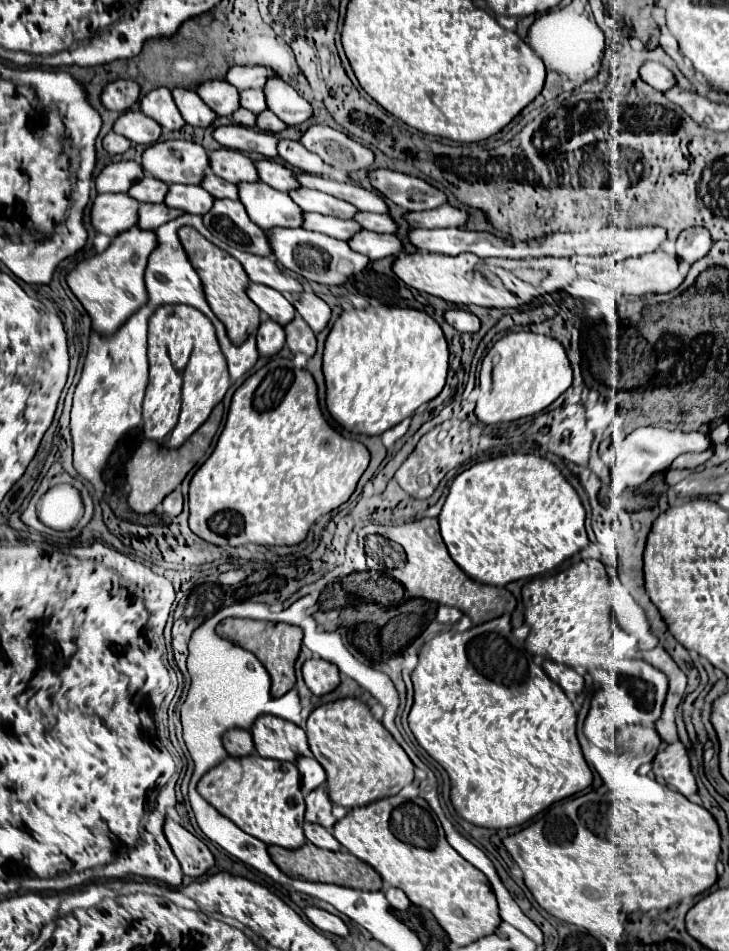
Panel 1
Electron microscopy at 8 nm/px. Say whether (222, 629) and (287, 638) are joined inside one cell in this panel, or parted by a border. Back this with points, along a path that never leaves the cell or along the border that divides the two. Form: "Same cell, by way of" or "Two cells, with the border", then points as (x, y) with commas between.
Same cell, by way of (287, 634)

